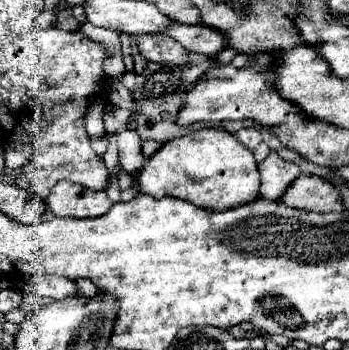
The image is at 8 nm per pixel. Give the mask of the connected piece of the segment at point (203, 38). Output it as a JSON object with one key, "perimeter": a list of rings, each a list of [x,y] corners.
{"perimeter":[[[173,22],[173,26],[169,26],[167,36],[175,38],[177,42],[181,42],[181,46],[189,52],[201,52],[201,54],[219,54],[223,48],[227,48],[227,38],[209,26],[185,26],[185,24],[177,24]]]}

